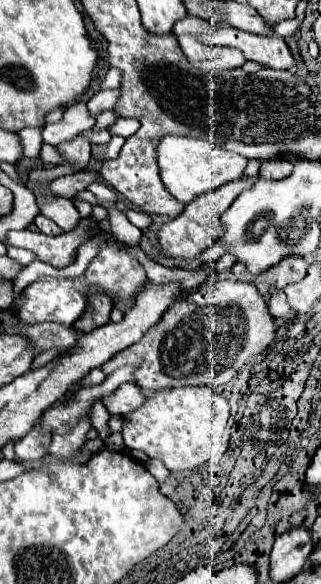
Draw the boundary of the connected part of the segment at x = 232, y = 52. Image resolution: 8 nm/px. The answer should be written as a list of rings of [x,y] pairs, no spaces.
[[[190,35],[180,39],[180,49],[192,67],[202,69],[206,73],[236,69],[236,67],[242,67],[246,61],[238,49],[206,47],[198,37],[190,37]]]

